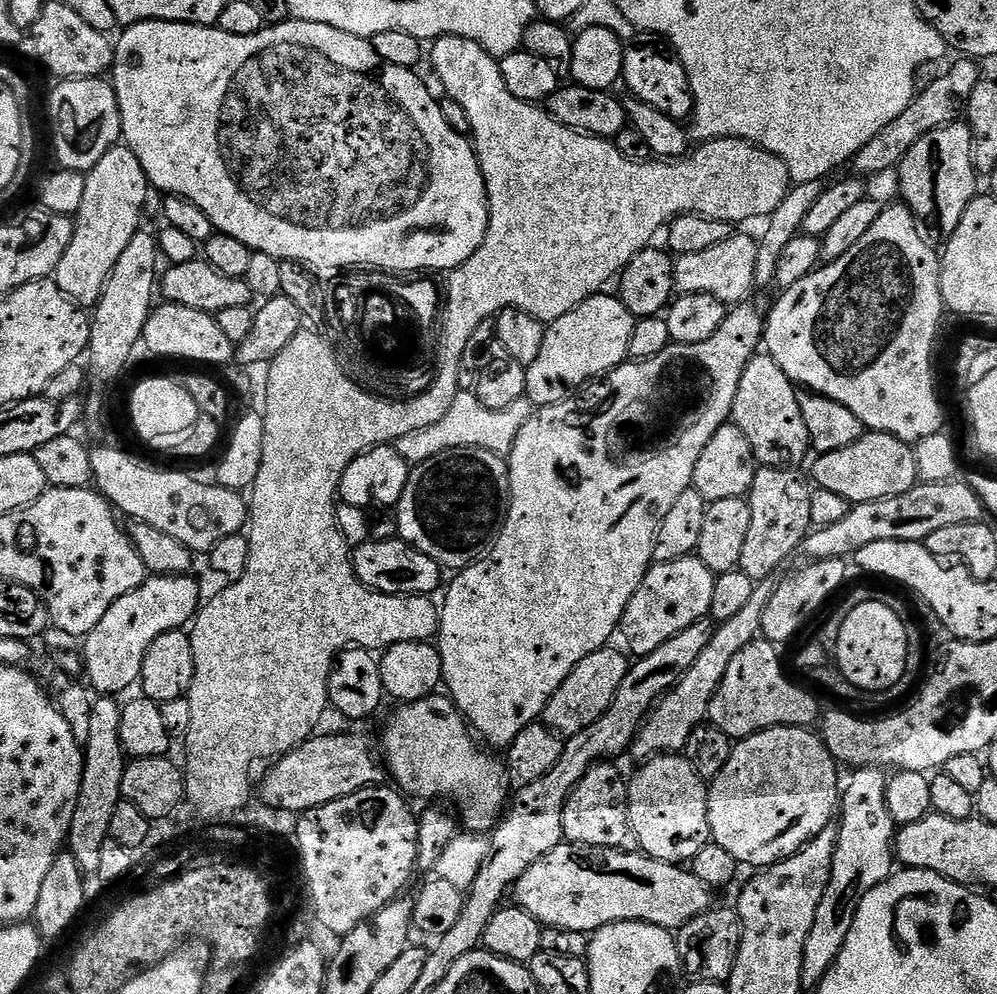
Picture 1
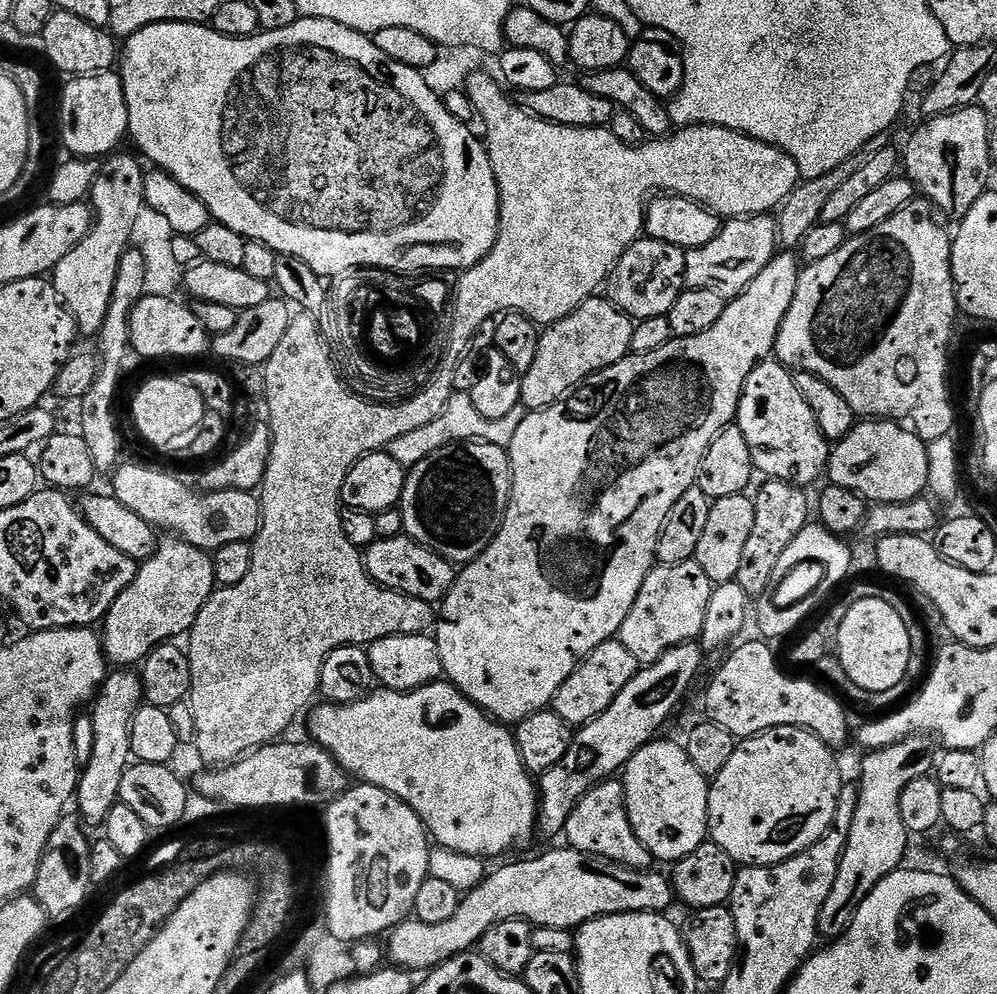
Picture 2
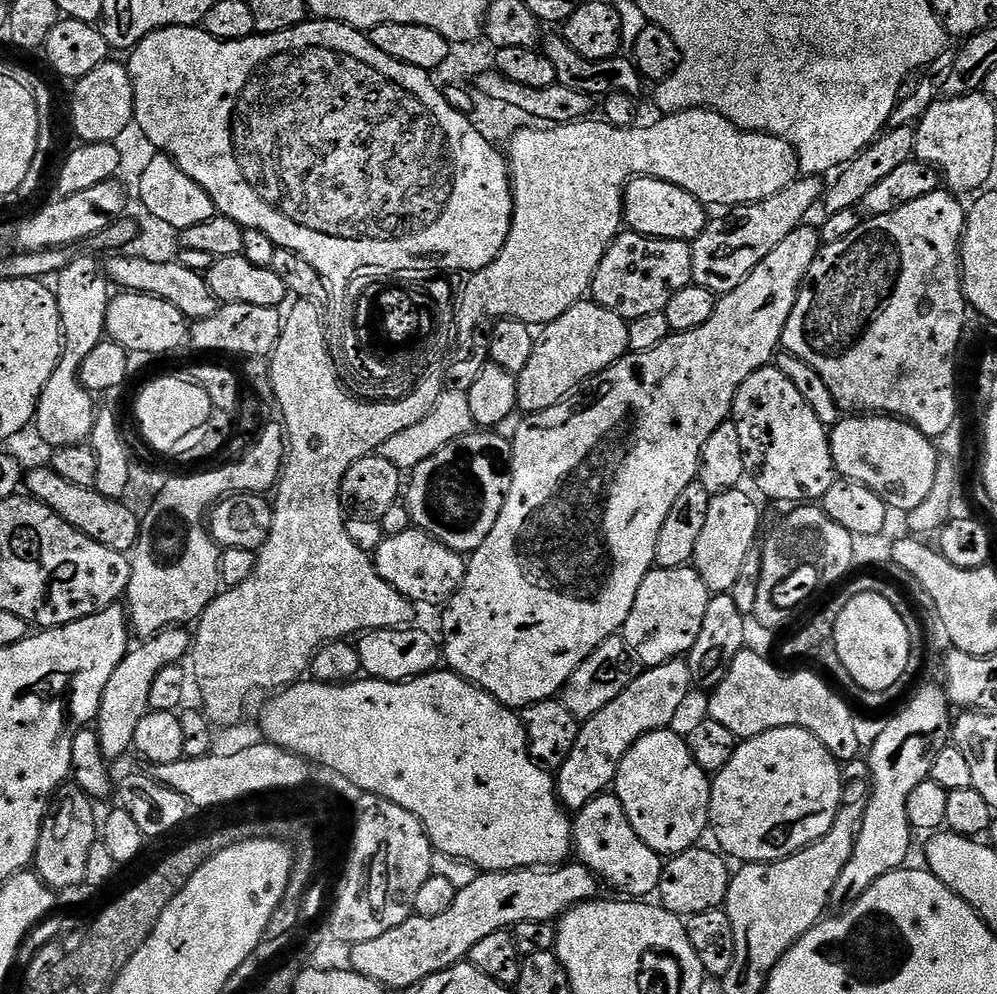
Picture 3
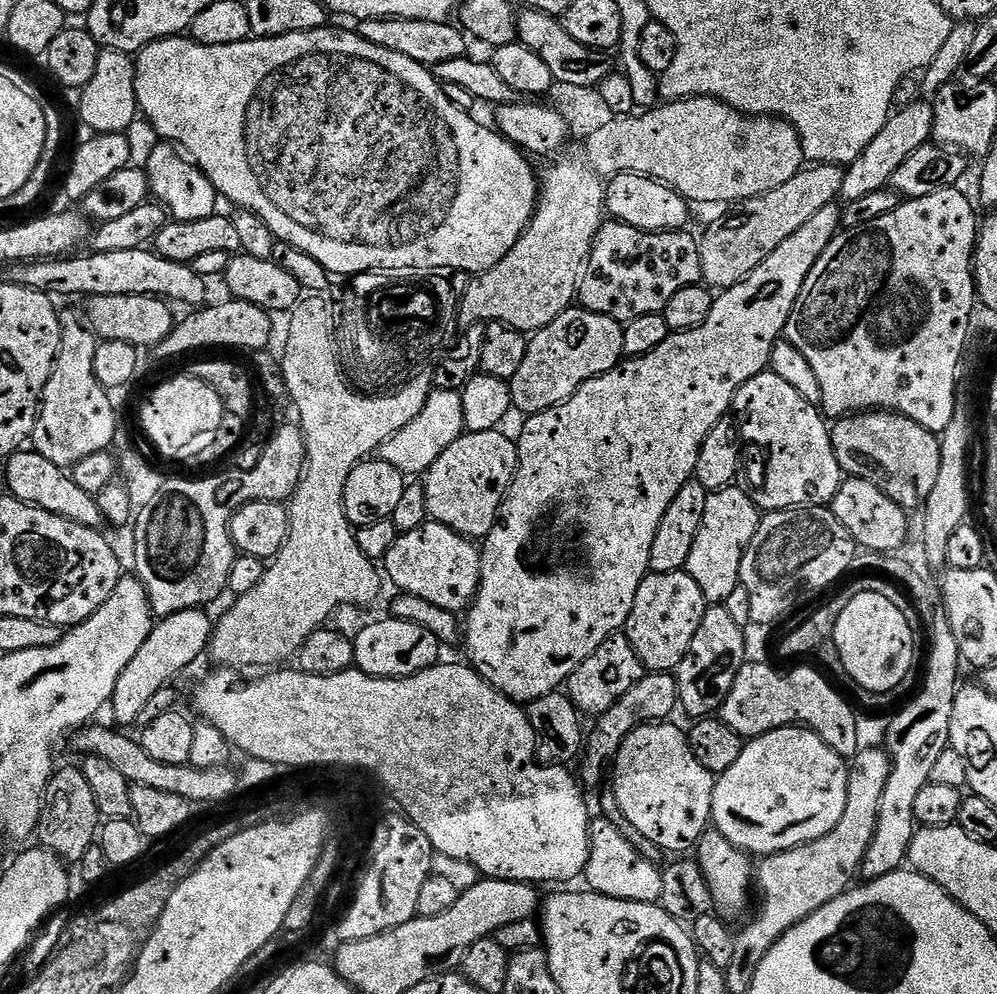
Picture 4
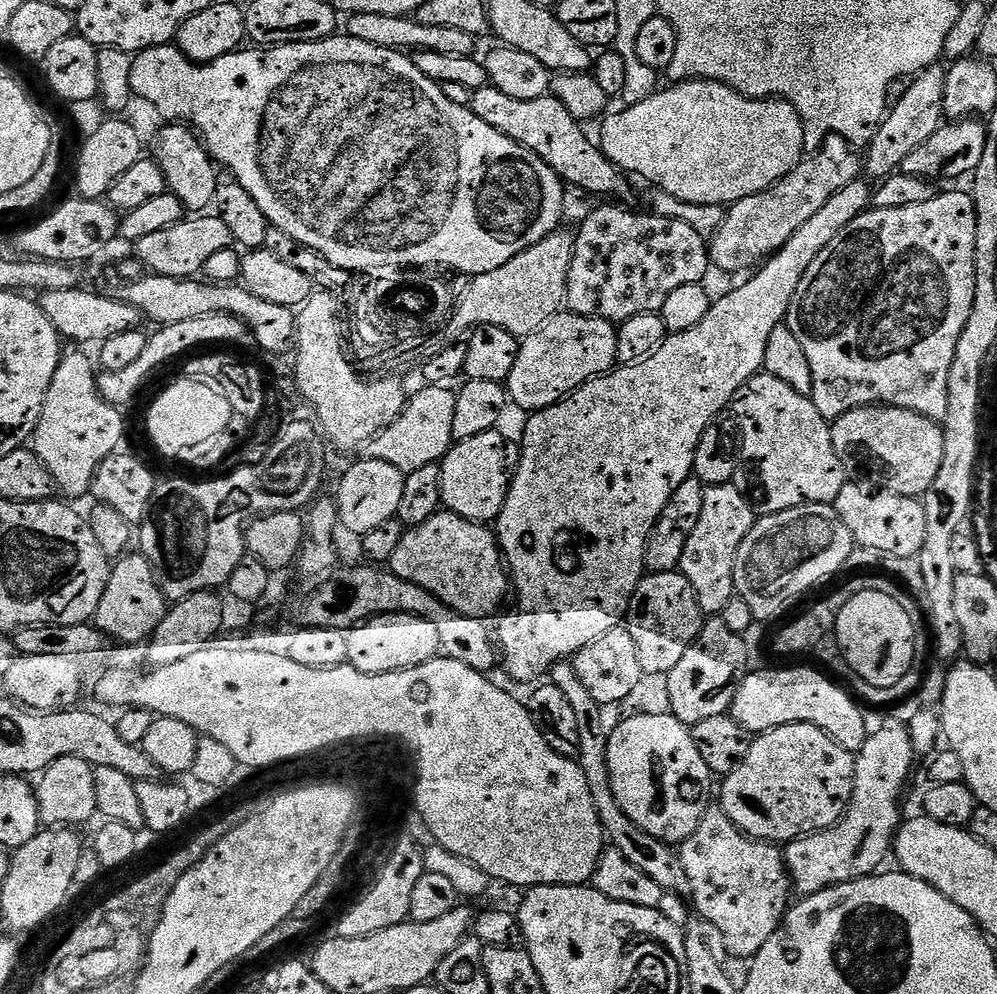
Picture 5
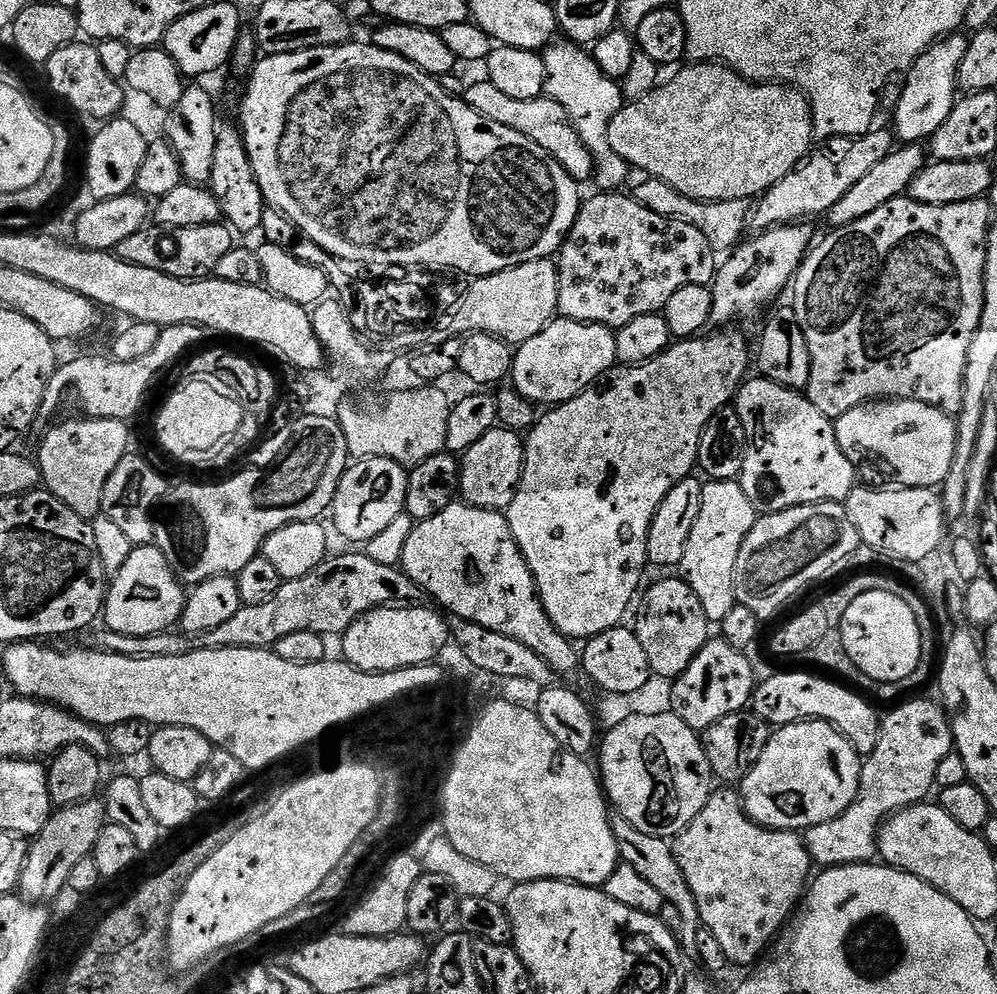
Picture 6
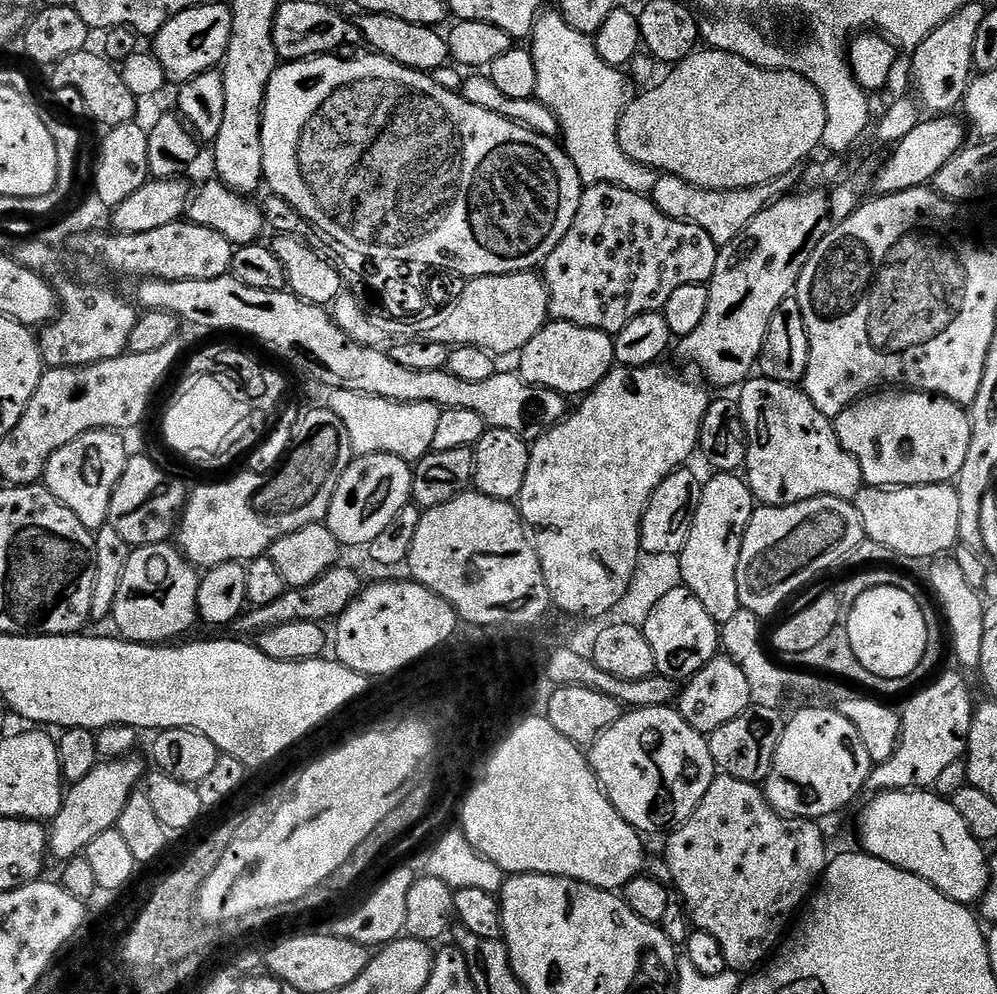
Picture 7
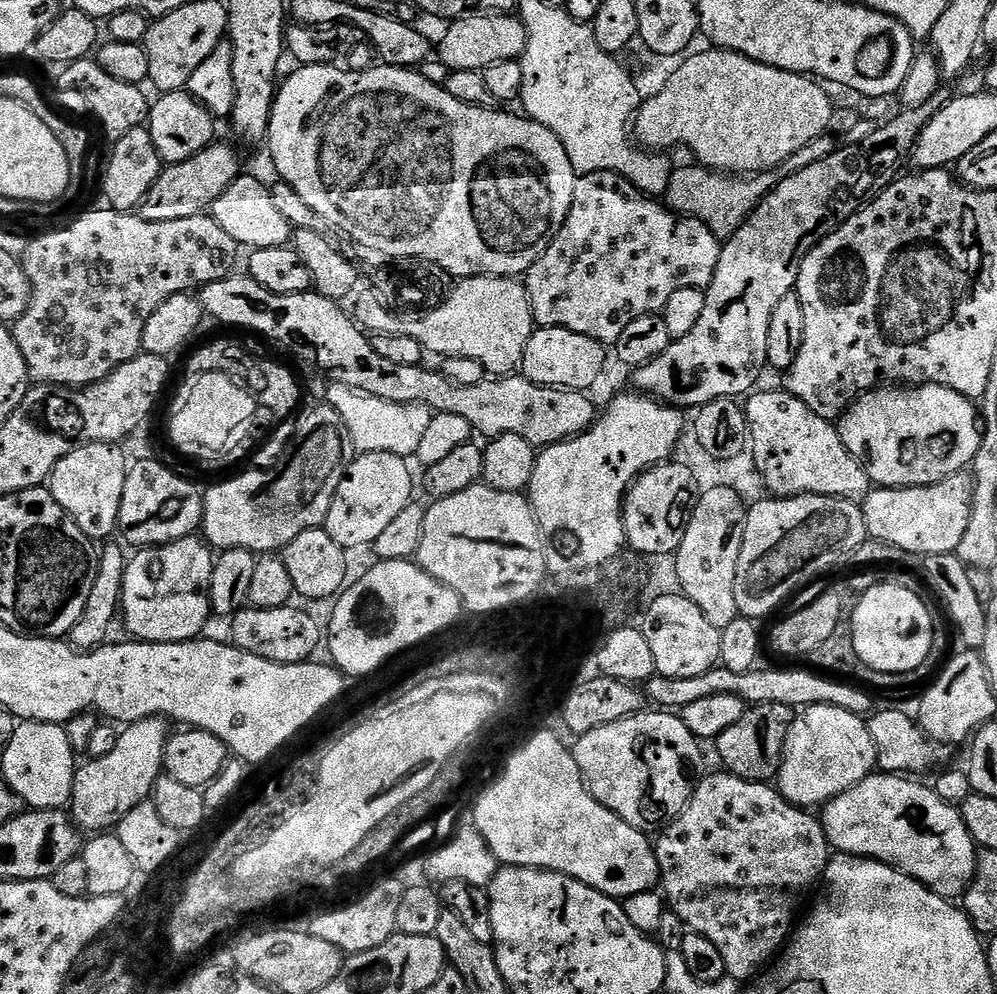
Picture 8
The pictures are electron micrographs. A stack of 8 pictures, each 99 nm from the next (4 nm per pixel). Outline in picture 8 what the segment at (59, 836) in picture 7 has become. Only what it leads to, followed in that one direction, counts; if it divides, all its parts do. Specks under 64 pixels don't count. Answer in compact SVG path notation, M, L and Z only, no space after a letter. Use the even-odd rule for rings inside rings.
M153 718L150 720L135 720L133 724L127 725L120 732L120 737L118 738L118 742L114 742L114 750L110 750L110 754L104 755L102 758L98 758L97 760L89 759L87 761L88 764L81 763L76 770L76 777L74 778L74 786L72 787L72 798L70 801L70 815L73 820L76 821L77 825L85 833L88 834L100 834L105 830L112 830L119 825L119 822L122 818L126 818L126 814L130 814L130 810L134 810L134 806L138 806L139 804L145 803L152 795L152 787L156 785L156 780L160 775L164 772L164 751L166 750L166 746L168 745L168 738L170 735L169 725L165 723L163 719Z

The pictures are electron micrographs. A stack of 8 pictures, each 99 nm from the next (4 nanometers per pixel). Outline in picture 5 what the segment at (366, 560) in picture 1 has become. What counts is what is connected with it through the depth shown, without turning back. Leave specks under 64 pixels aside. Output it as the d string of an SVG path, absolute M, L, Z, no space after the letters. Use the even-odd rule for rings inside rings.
M447 510L437 512L434 518L422 522L422 526L405 531L402 542L398 542L398 550L394 550L392 555L390 570L398 578L406 578L406 582L414 582L414 586L430 590L434 598L463 616L495 617L505 607L504 599L510 596L510 573L495 531L488 524L475 524L473 520Z

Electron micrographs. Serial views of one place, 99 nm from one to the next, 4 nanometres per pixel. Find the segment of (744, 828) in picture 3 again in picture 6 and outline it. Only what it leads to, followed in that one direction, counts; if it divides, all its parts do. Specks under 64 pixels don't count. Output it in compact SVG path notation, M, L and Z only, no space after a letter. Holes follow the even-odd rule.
M799 720L797 724L786 724L777 727L775 731L773 731L772 737L768 739L766 750L762 750L762 758L758 758L758 762L750 770L750 774L746 774L746 778L739 785L738 791L741 800L744 801L744 807L748 809L749 816L751 816L760 827L781 828L787 832L807 830L819 824L830 822L834 818L838 818L850 805L852 805L854 798L858 794L861 767L862 758L854 750L854 746L850 746L848 739L845 738L833 724L828 724L825 720Z

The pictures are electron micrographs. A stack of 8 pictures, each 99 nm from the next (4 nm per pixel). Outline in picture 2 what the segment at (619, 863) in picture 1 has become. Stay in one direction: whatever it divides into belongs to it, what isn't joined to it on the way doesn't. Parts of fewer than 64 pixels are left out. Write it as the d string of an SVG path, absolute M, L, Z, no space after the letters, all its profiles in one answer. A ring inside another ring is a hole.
M561 846L553 852L544 852L533 860L520 860L517 864L504 864L497 872L489 871L484 881L471 889L461 899L458 910L454 910L454 918L450 922L438 922L430 926L426 922L409 918L398 927L392 929L387 937L386 956L393 965L403 968L413 974L424 974L429 970L445 964L450 958L461 956L464 952L471 952L477 947L486 934L498 922L507 920L526 920L537 928L554 926L575 930L594 918L602 918L610 914L623 912L662 912L667 913L668 907L674 904L674 893L667 875L659 876L656 870L635 872L632 868L621 868L619 864L612 864L597 856L588 856L579 852L577 848Z

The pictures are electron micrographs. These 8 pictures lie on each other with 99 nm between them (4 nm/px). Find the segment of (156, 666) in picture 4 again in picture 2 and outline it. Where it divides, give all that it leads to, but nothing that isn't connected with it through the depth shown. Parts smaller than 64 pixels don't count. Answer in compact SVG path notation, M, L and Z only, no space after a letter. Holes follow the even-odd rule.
M116 670L105 676L104 683L100 685L100 691L91 705L94 754L90 754L90 762L79 773L74 797L75 807L80 807L78 815L89 829L99 829L112 807L119 801L122 774L133 759L130 726L134 722L134 714L143 703L145 703L144 687L139 675L132 670Z

